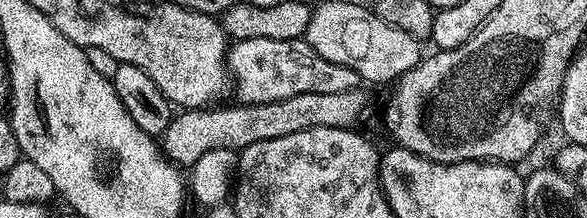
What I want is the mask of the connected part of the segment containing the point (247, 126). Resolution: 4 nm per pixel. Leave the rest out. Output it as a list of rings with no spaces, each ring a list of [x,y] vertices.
[[[356,91],[343,94],[308,92],[283,98],[279,102],[236,102],[237,104],[231,105],[230,108],[210,106],[181,110],[174,115],[165,133],[159,137],[159,148],[169,164],[189,170],[203,154],[211,150],[222,148],[240,153],[241,149],[247,146],[255,146],[255,142],[268,142],[270,138],[299,134],[299,130],[347,128],[354,125],[357,118],[357,95]]]

